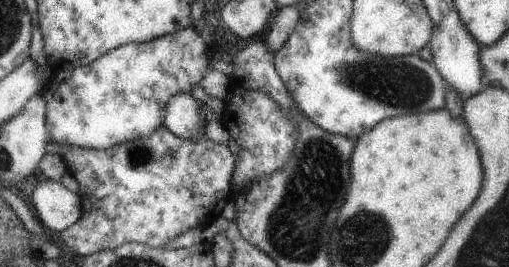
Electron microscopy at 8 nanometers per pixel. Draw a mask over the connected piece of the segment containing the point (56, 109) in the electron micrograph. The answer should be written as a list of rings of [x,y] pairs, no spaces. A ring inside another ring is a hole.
[[[192,25],[166,36],[160,36],[156,40],[118,46],[117,48],[110,50],[108,53],[97,57],[92,63],[89,63],[88,65],[76,66],[67,69],[62,76],[58,77],[56,80],[52,80],[42,91],[41,96],[45,99],[45,126],[48,142],[50,146],[55,149],[72,146],[82,149],[105,150],[108,148],[113,148],[118,144],[132,142],[137,138],[152,136],[153,132],[164,126],[165,121],[163,115],[165,112],[165,105],[168,103],[168,100],[174,94],[190,94],[191,89],[195,85],[199,85],[202,79],[204,79],[204,76],[211,70],[212,61],[208,59],[206,42],[204,42],[202,36],[194,29]]]

